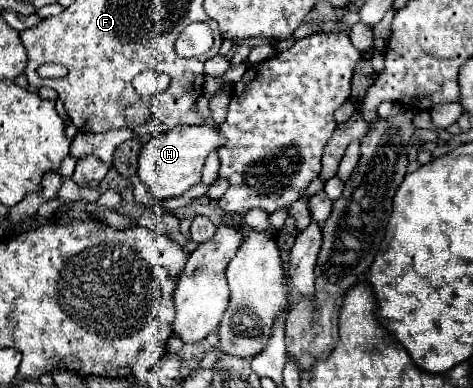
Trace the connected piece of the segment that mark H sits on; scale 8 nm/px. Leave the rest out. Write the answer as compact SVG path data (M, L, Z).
M210 124L176 126L168 132L154 136L142 146L138 158L138 176L154 200L160 202L160 200L174 198L200 182L202 168L208 154L218 150L222 144L224 144L224 136L218 134L216 126Z

